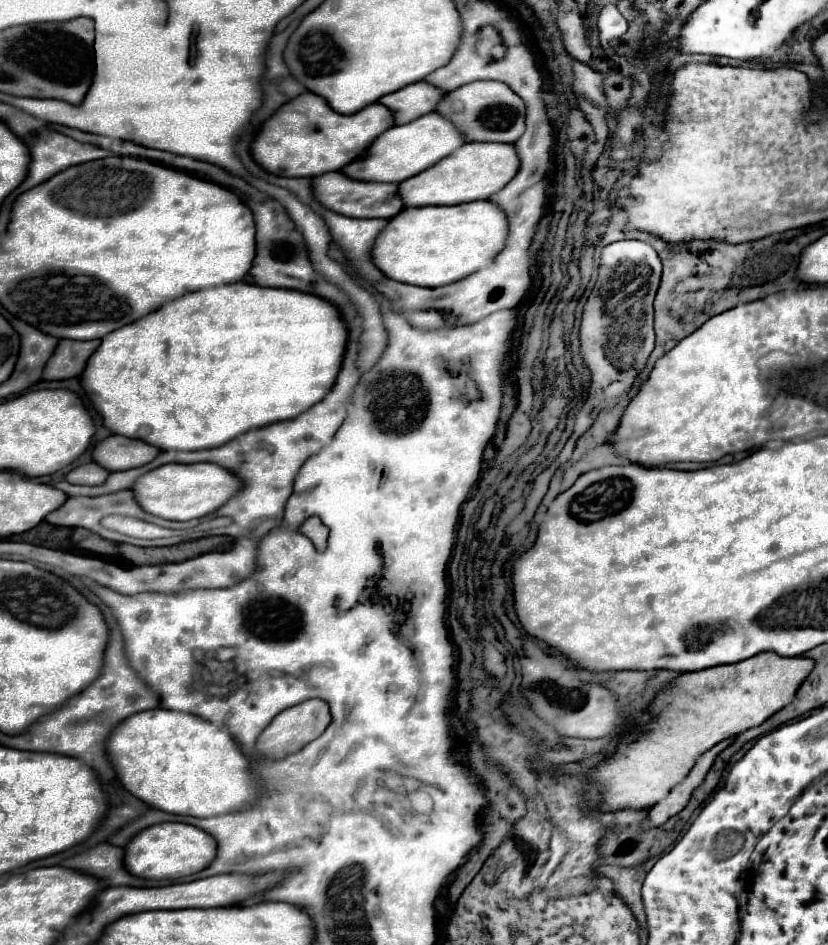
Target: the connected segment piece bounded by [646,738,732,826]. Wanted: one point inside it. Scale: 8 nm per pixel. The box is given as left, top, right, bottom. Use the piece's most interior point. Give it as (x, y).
(678, 798)

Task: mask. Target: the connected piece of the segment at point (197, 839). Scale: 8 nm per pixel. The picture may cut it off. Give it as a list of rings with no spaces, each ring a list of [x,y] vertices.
[[[164,822],[142,830],[128,842],[124,864],[130,874],[140,878],[180,880],[208,868],[216,858],[216,850],[218,850],[216,840],[202,828],[182,822]]]

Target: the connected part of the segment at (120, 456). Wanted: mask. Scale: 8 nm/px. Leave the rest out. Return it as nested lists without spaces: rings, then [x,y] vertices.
[[[108,436],[94,448],[92,458],[106,470],[116,472],[116,470],[130,470],[144,466],[152,462],[158,454],[160,450],[152,444],[132,440],[126,436]]]

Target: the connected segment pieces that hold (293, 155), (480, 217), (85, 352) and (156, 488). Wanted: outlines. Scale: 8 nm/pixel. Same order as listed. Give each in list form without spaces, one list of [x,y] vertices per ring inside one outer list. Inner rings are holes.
[[[306,92],[284,104],[270,120],[266,120],[252,144],[252,156],[264,170],[276,176],[316,178],[326,172],[338,172],[354,162],[394,124],[394,114],[384,104],[376,102],[356,114],[344,116],[334,112],[324,98]]]
[[[490,200],[460,206],[404,208],[388,222],[388,230],[372,250],[376,266],[392,280],[414,286],[446,286],[488,266],[506,246],[508,216]]]
[[[60,340],[60,346],[48,360],[48,366],[44,368],[44,380],[68,380],[78,378],[88,358],[96,352],[100,346],[100,340],[88,340],[88,342],[76,342],[76,340]]]
[[[166,464],[138,478],[132,492],[140,498],[140,506],[148,510],[148,514],[166,518],[166,520],[194,520],[208,516],[222,508],[230,498],[234,498],[242,490],[242,482],[230,472],[216,464]]]

